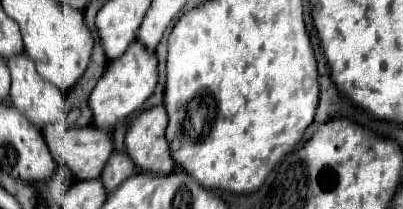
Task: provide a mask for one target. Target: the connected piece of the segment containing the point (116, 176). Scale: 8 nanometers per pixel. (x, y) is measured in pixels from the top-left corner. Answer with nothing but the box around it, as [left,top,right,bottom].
[100,153,136,193]

